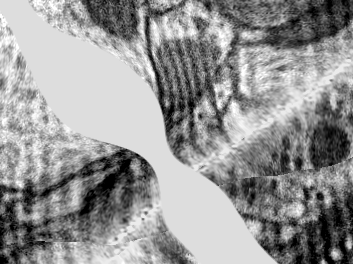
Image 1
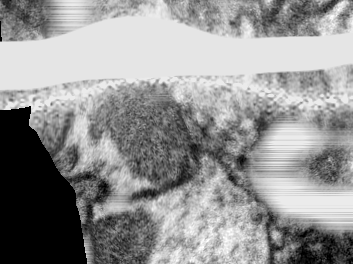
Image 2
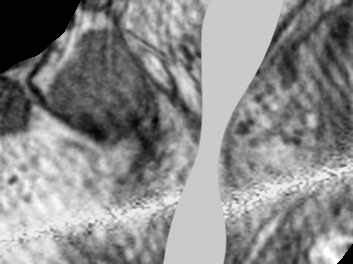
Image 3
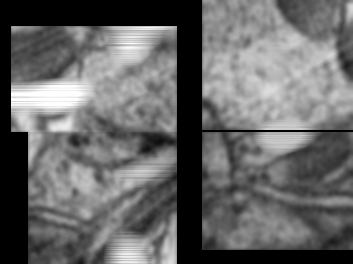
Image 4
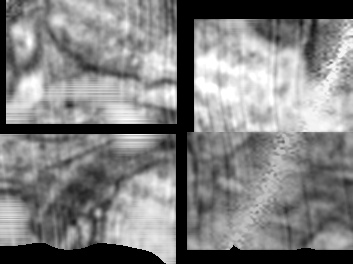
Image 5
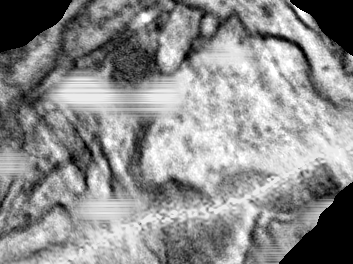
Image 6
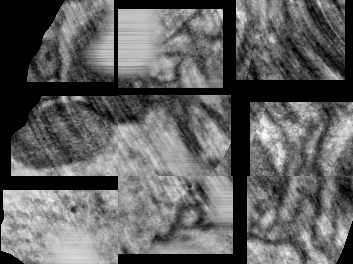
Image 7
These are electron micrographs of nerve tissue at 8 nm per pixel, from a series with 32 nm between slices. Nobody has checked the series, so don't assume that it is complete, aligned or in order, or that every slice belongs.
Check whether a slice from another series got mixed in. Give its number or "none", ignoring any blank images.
none

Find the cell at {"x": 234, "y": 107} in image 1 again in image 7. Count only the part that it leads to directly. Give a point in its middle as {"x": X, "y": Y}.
{"x": 194, "y": 83}

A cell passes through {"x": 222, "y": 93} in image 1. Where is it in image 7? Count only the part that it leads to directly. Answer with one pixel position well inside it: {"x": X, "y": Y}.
{"x": 163, "y": 68}

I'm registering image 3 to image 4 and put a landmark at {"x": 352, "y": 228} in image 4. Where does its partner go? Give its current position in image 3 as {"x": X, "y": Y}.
{"x": 284, "y": 246}

